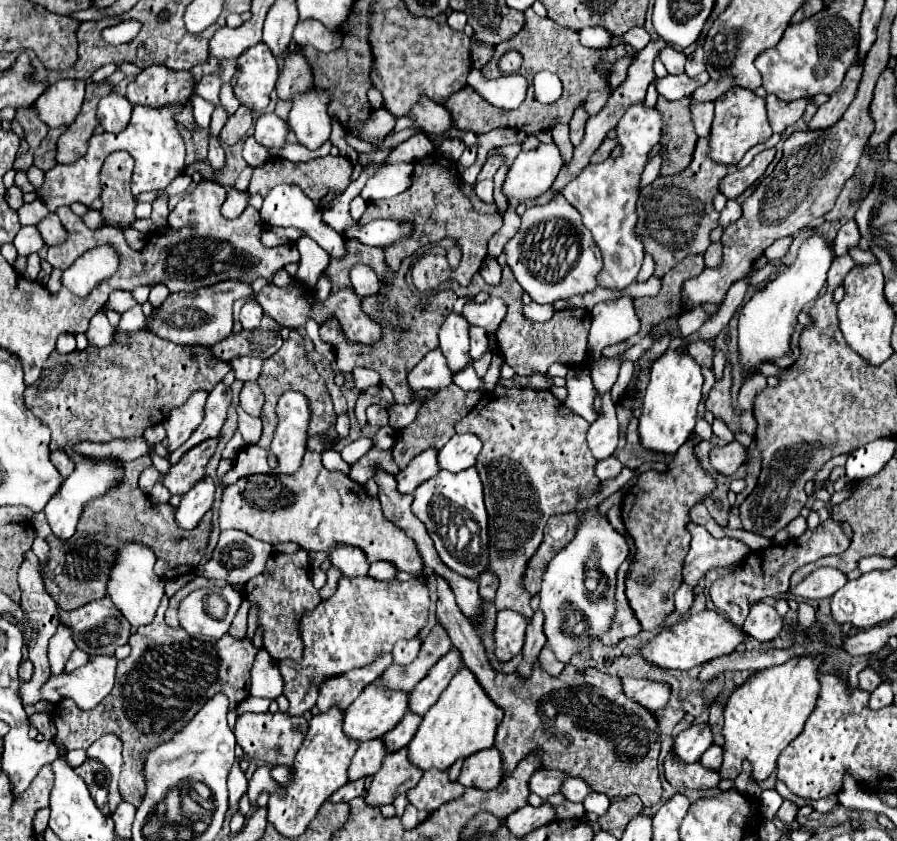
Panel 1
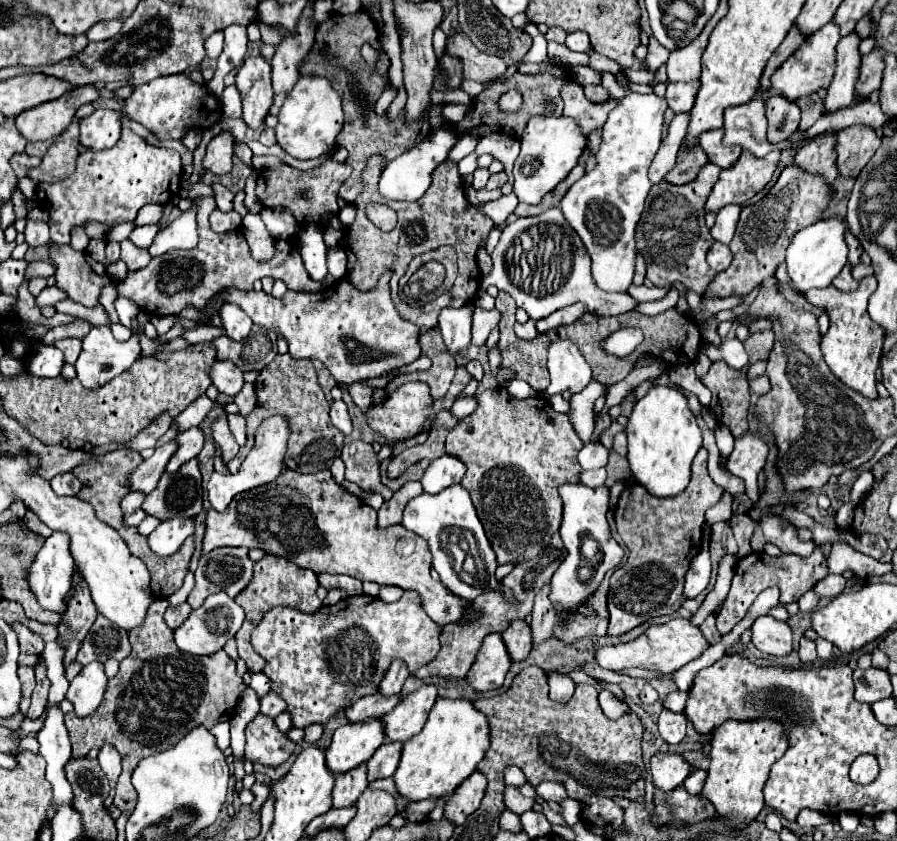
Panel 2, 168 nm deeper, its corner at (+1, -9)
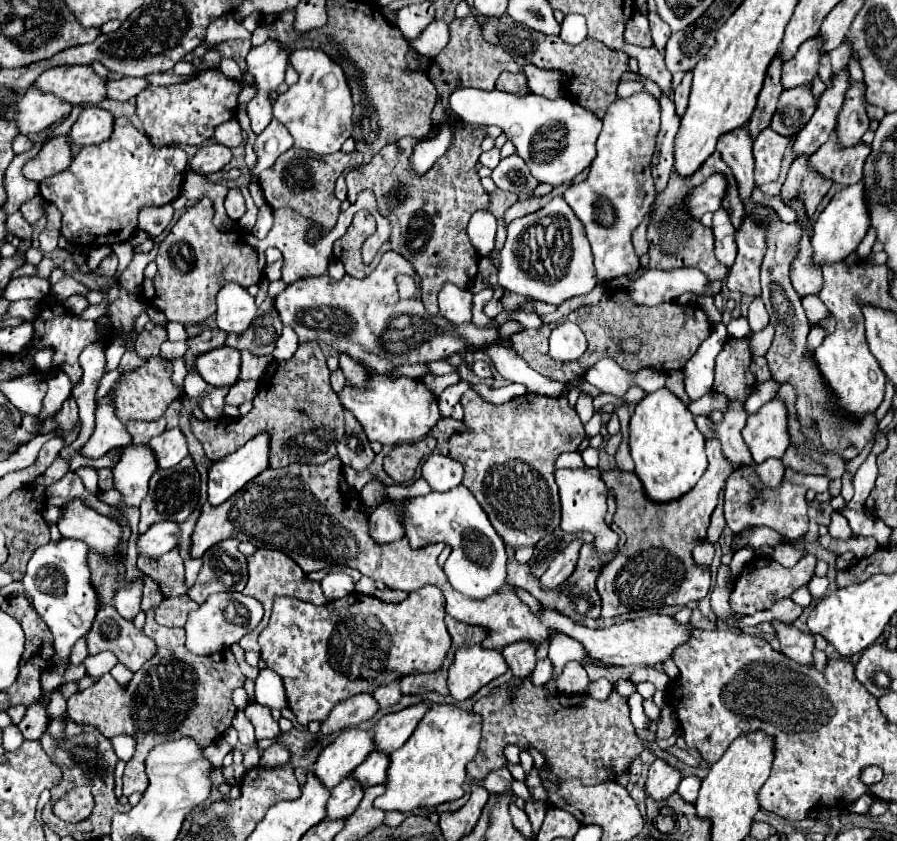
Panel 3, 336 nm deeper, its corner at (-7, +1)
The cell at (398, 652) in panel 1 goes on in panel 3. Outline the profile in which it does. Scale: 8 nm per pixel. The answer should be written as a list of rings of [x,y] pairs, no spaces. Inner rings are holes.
[[[390,683],[390,685],[386,685],[386,687],[378,687],[378,689],[372,693],[372,697],[376,699],[378,707],[384,711],[384,709],[388,709],[388,707],[392,707],[394,703],[400,701],[400,683]]]

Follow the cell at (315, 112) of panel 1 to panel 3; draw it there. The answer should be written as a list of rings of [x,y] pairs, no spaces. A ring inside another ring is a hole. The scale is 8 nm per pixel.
[[[298,49],[298,51],[294,51],[290,55],[290,65],[296,69],[300,79],[292,87],[288,87],[286,93],[280,93],[276,97],[276,101],[272,103],[274,119],[278,119],[290,131],[290,135],[294,137],[294,145],[300,149],[308,149],[316,155],[328,155],[328,153],[340,151],[342,143],[352,135],[352,129],[354,129],[354,123],[352,123],[354,103],[352,103],[352,93],[350,93],[350,87],[348,87],[348,81],[346,81],[342,67],[336,61],[332,61],[320,49]]]

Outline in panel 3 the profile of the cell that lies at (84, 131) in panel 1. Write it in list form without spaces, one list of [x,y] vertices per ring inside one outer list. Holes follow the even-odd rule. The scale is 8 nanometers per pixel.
[[[56,137],[56,139],[42,145],[38,155],[32,157],[24,165],[22,173],[28,181],[42,183],[46,177],[52,177],[52,175],[68,169],[70,163],[72,163],[70,143],[66,141],[66,137]]]

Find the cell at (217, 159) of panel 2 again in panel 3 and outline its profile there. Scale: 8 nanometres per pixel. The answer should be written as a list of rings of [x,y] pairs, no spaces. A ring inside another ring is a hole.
[[[210,143],[198,149],[198,153],[190,159],[188,169],[200,175],[210,175],[210,173],[222,171],[230,159],[232,159],[232,153],[228,147],[220,143]]]

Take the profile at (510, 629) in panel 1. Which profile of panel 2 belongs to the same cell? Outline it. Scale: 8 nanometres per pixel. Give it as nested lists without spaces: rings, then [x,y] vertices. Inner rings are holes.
[[[490,633],[484,637],[484,643],[476,655],[472,669],[468,671],[468,681],[478,691],[498,689],[504,683],[504,677],[512,665],[508,649],[500,633]]]

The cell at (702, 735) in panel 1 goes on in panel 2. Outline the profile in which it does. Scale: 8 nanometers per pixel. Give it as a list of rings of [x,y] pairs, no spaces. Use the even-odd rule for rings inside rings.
[[[656,753],[650,761],[654,785],[662,791],[672,791],[674,787],[682,785],[684,779],[690,775],[692,765],[680,753]]]

